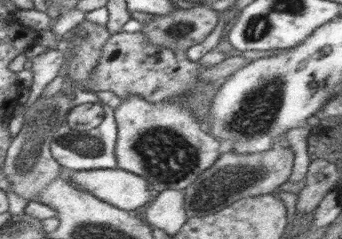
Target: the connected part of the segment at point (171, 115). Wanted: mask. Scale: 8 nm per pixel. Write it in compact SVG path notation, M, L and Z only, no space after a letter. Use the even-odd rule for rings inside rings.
M138 94L121 99L121 105L114 110L118 136L115 154L117 168L142 176L151 188L162 190L185 190L204 170L207 170L219 158L219 140L202 128L199 119L191 113L186 98L172 98L161 102L147 102Z

